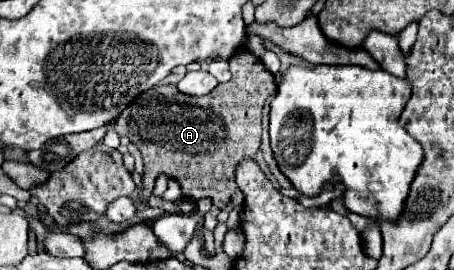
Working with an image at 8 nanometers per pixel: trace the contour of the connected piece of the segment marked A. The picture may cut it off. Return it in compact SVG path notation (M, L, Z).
M241 50L231 60L231 80L219 84L207 96L187 96L177 90L177 86L155 86L143 94L139 94L113 122L113 128L119 136L127 136L141 152L145 162L143 172L143 194L149 196L153 182L159 174L173 178L181 186L181 194L191 200L209 198L217 208L225 208L231 194L237 192L235 184L235 170L245 158L253 158L261 146L261 110L269 96L277 92L273 74L265 70L265 66L249 52Z

